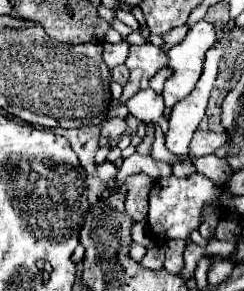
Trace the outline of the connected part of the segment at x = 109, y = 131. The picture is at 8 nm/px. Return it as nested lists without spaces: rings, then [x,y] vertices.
[[[108,119],[108,121],[104,121],[104,125],[102,125],[102,135],[104,137],[108,137],[108,139],[120,139],[122,135],[126,133],[126,121],[124,119]]]

